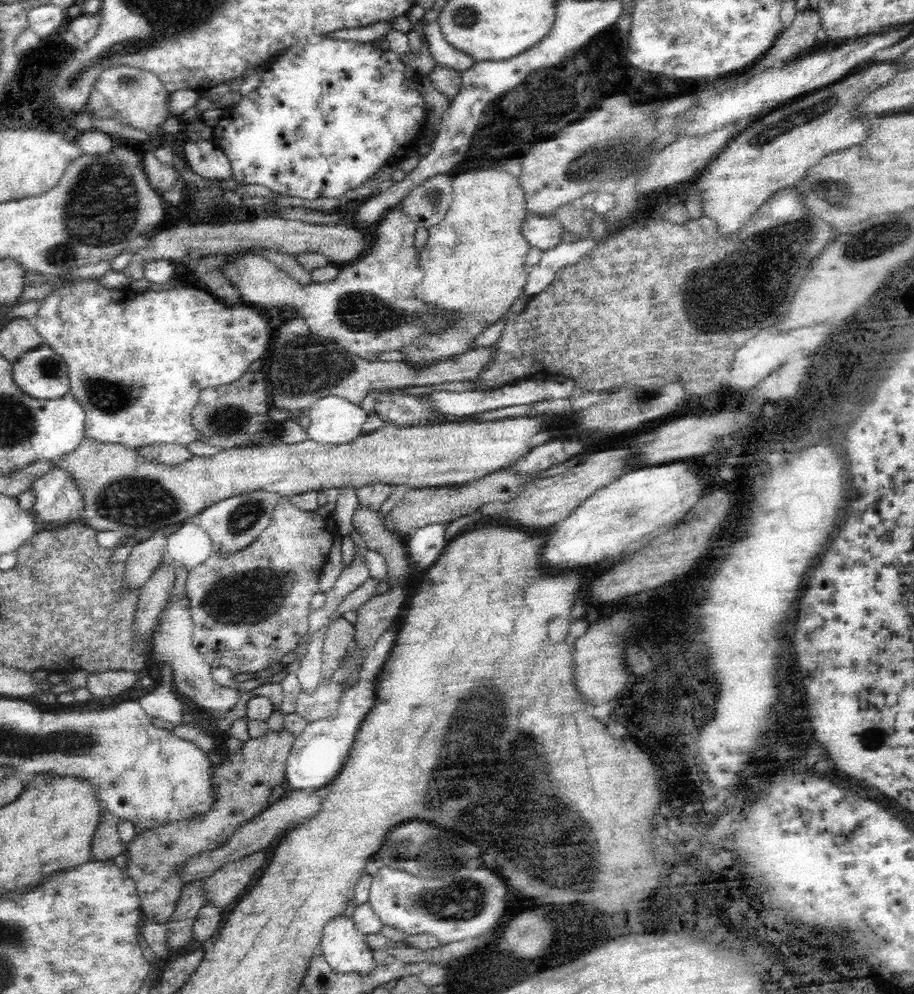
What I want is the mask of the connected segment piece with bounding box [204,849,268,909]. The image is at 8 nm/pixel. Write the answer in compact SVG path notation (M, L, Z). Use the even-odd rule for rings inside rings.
M266 849L226 862L220 870L204 878L204 898L207 904L229 909L236 903L238 896L247 892L248 886L252 880L256 880L266 862Z

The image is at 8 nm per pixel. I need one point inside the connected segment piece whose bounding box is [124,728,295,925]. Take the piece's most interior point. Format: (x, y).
(242, 783)

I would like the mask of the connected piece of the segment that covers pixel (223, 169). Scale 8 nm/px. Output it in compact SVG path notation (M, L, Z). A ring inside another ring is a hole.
M214 139L188 141L182 148L184 148L184 158L194 173L220 181L231 178L230 161L226 158L224 151L217 147Z

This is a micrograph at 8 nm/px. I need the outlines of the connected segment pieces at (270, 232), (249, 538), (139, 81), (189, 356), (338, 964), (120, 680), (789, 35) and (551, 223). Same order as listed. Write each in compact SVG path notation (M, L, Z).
M280 216L268 218L256 217L251 222L228 222L228 224L200 224L196 226L176 226L166 228L158 234L154 234L150 244L140 243L132 260L150 262L150 260L170 260L174 263L182 263L186 269L193 265L195 258L218 254L232 254L251 252L250 248L267 248L276 252L285 252L292 256L304 254L304 252L316 252L323 254L330 263L337 265L356 260L366 248L366 237L357 226L348 225L345 222L338 224L319 225L288 220Z
M266 491L246 492L240 496L219 500L207 506L195 520L210 535L212 553L238 552L254 542L259 534L271 523L276 502L285 498L280 494Z
M118 65L107 68L96 80L94 88L106 100L110 100L110 106L120 112L118 116L126 118L130 124L138 126L138 129L146 130L148 134L158 133L158 130L162 132L160 124L172 115L170 108L171 93L164 89L164 84L160 83L156 75L136 67Z
M77 279L64 288L52 290L40 301L38 314L32 318L36 330L42 335L45 344L52 347L68 365L70 379L70 392L82 405L85 412L85 437L92 438L100 443L120 444L136 451L138 448L158 444L186 444L198 440L197 432L193 429L192 410L196 406L200 390L204 388L216 388L238 380L248 370L254 360L262 358L262 354L270 346L272 332L268 326L268 320L252 306L244 306L244 302L236 304L224 304L214 295L206 294L203 287L176 286L163 291L134 292L130 287L123 289L106 289L98 283L99 279Z
M342 914L330 919L318 947L322 948L332 970L343 976L344 972L367 975L377 965L368 937L364 943L364 935L357 930L352 915Z
M107 670L92 673L87 678L86 689L92 693L92 698L116 696L128 688L136 686L143 673L132 670Z
M806 9L796 12L792 24L780 32L770 50L752 65L752 72L780 65L782 61L792 60L800 56L800 52L808 52L814 41L819 39L822 26L819 11Z
M528 212L522 224L522 235L530 246L538 250L550 250L562 242L564 227L554 216L544 217Z

